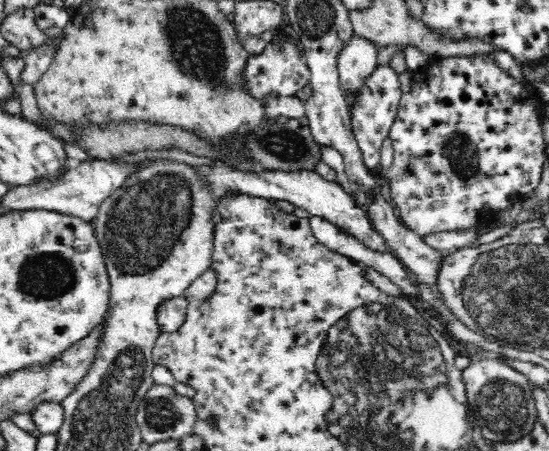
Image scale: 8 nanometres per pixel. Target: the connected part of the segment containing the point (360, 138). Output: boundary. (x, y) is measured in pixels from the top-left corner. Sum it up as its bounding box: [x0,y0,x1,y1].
[350,65,403,168]

